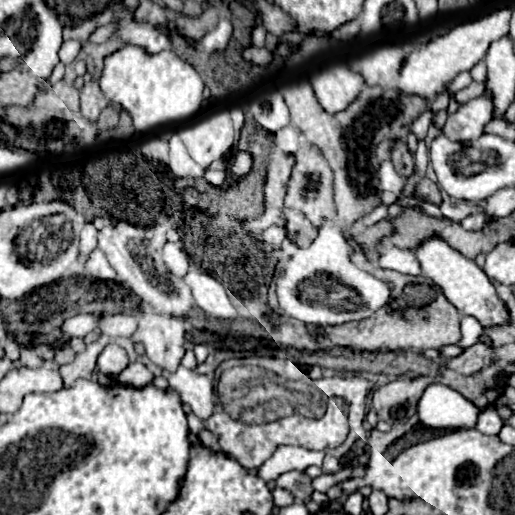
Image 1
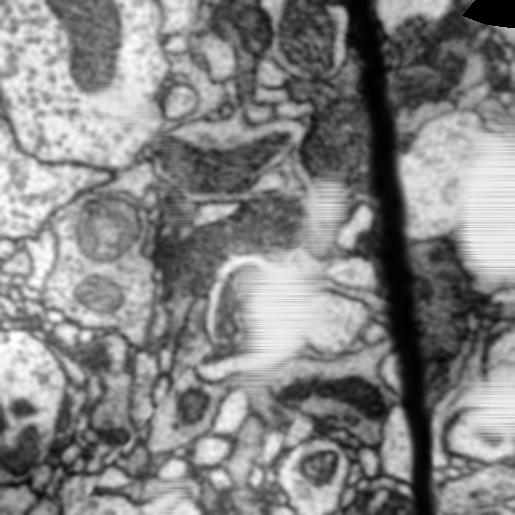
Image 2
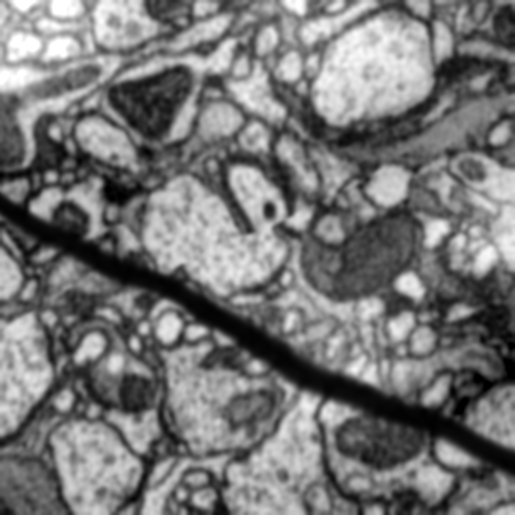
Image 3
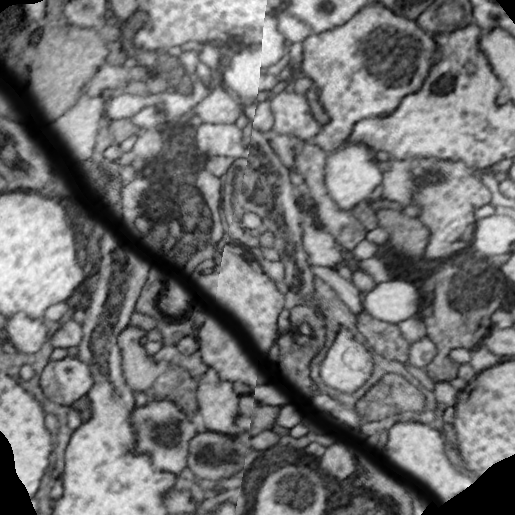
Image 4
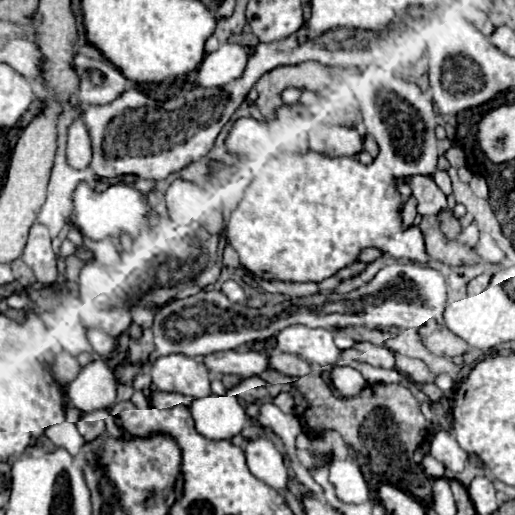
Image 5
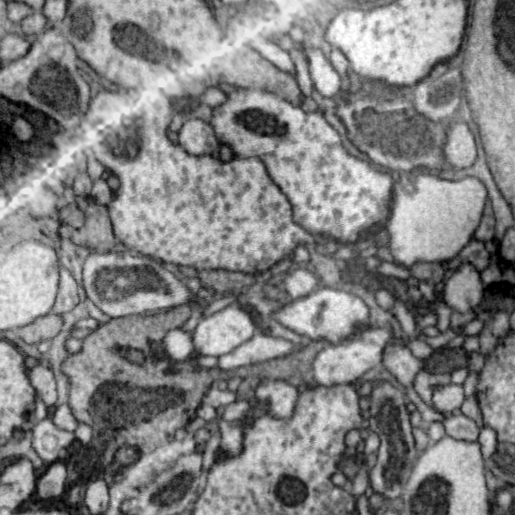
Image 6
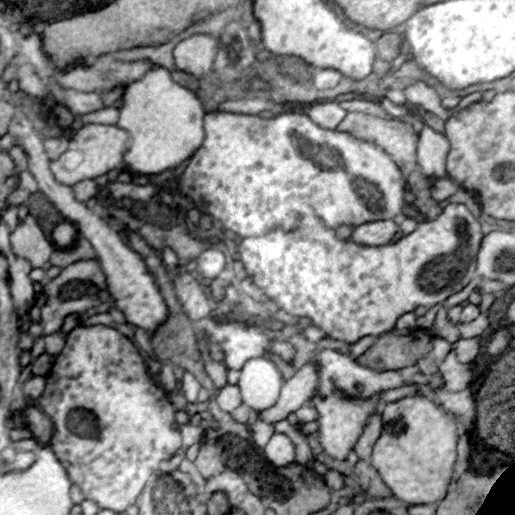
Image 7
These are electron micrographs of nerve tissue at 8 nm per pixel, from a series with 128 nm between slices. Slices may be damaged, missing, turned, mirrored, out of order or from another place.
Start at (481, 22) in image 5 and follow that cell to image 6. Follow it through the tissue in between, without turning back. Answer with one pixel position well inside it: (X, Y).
(34, 24)

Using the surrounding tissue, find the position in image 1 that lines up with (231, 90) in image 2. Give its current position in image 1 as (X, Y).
(97, 309)

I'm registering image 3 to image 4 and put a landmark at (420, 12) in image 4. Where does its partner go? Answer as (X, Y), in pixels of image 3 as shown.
(390, 493)

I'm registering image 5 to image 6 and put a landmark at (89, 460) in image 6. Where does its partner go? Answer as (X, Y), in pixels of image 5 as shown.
(408, 480)

